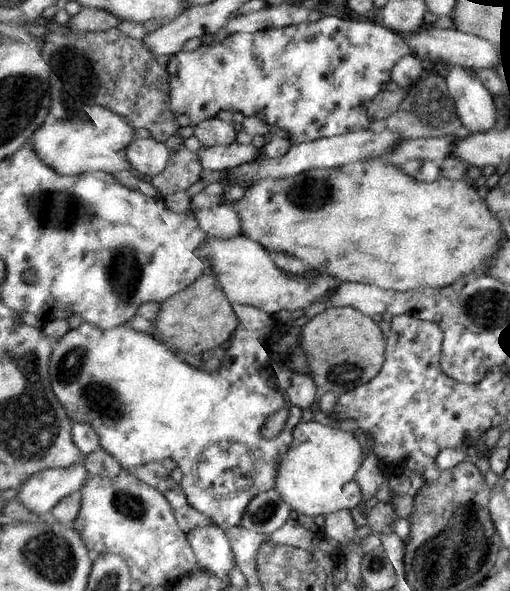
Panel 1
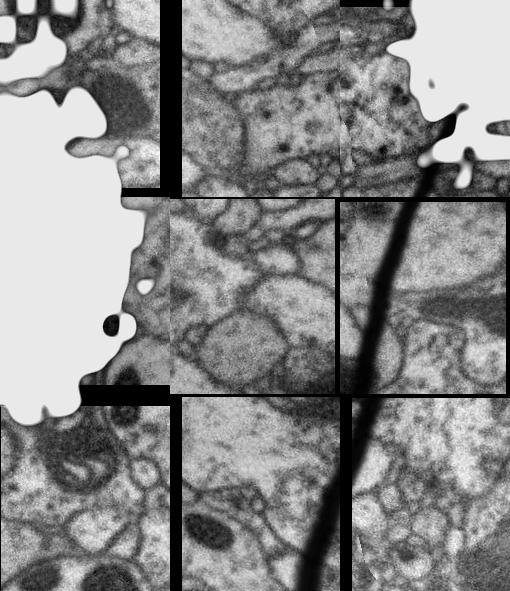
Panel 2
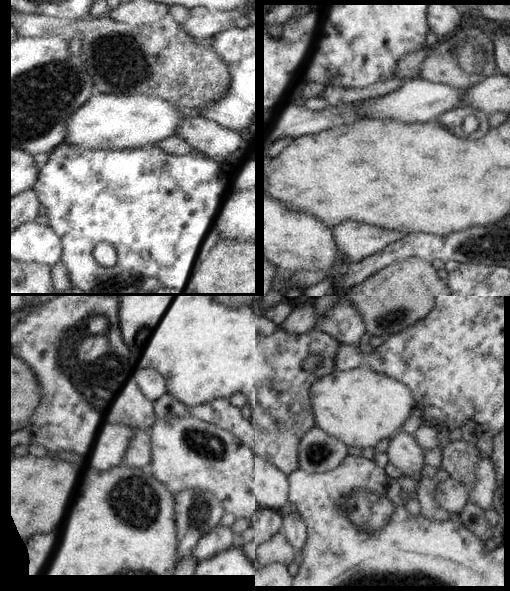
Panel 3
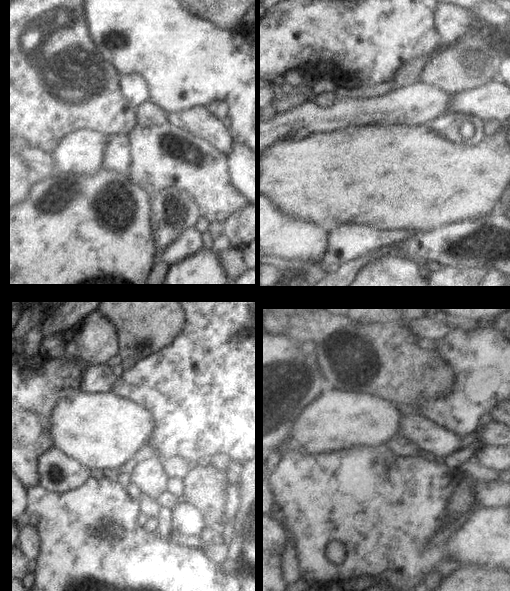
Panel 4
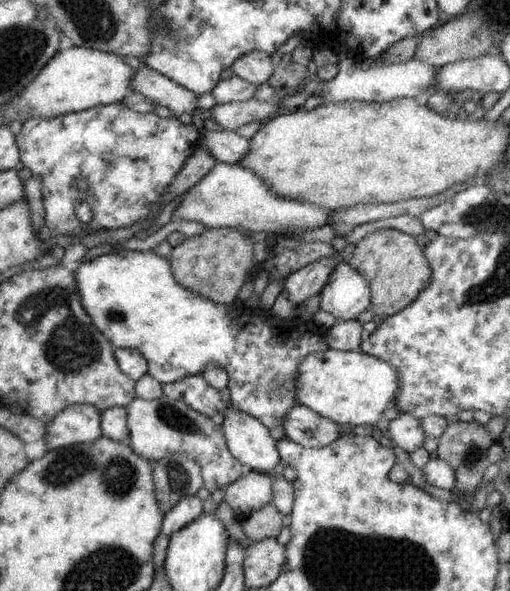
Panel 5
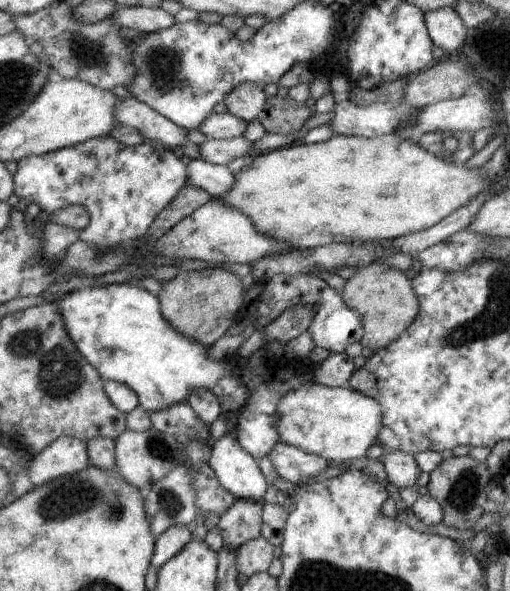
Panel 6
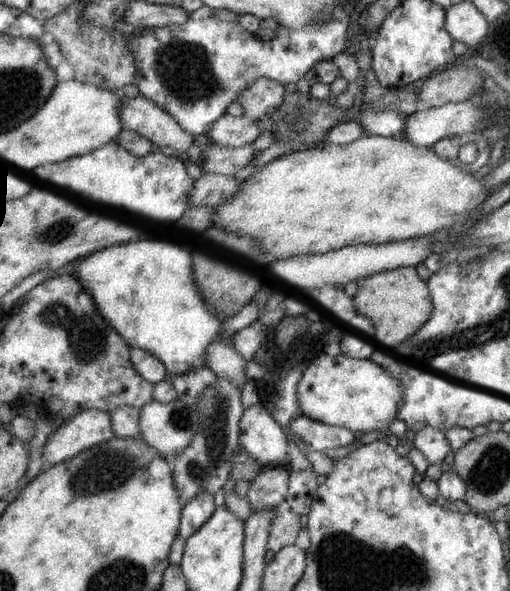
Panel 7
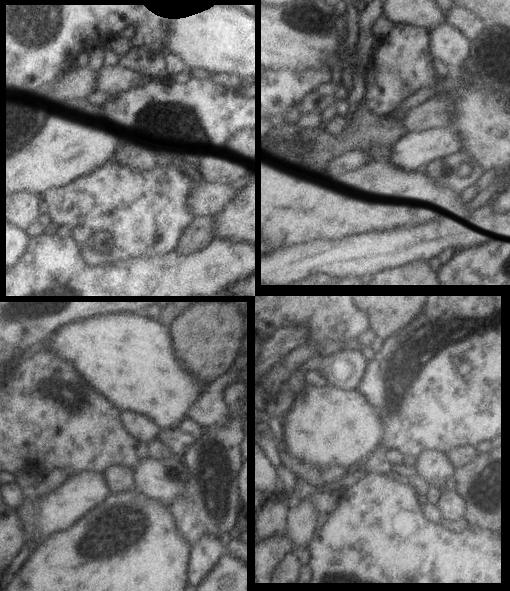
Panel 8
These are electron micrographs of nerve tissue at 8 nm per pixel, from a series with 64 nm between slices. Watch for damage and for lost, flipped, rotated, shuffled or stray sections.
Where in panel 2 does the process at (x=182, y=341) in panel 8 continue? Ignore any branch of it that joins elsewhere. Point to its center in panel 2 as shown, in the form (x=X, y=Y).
(x=222, y=352)

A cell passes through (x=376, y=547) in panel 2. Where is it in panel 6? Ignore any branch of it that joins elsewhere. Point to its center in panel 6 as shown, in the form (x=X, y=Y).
(x=401, y=469)

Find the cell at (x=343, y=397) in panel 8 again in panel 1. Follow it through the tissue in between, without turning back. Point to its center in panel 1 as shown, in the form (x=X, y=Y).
(x=318, y=476)

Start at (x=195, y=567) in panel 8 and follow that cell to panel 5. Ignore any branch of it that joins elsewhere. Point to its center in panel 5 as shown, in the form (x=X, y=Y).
(x=186, y=510)

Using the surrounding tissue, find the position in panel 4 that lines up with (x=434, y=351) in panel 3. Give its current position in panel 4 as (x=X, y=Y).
(x=184, y=379)

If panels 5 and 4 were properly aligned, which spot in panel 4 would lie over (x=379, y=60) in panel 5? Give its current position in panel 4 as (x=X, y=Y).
(x=379, y=87)

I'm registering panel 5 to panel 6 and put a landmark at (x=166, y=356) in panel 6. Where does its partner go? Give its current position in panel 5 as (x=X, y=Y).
(x=174, y=322)

